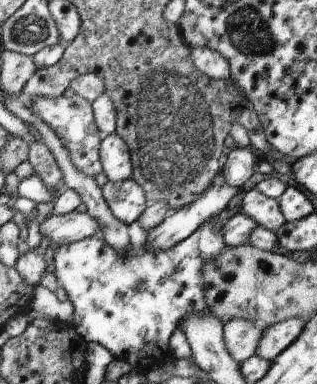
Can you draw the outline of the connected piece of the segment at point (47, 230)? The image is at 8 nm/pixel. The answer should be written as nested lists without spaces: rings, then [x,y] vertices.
[[[74,210],[69,214],[43,216],[39,230],[51,243],[63,246],[96,236],[101,225],[89,213]]]

